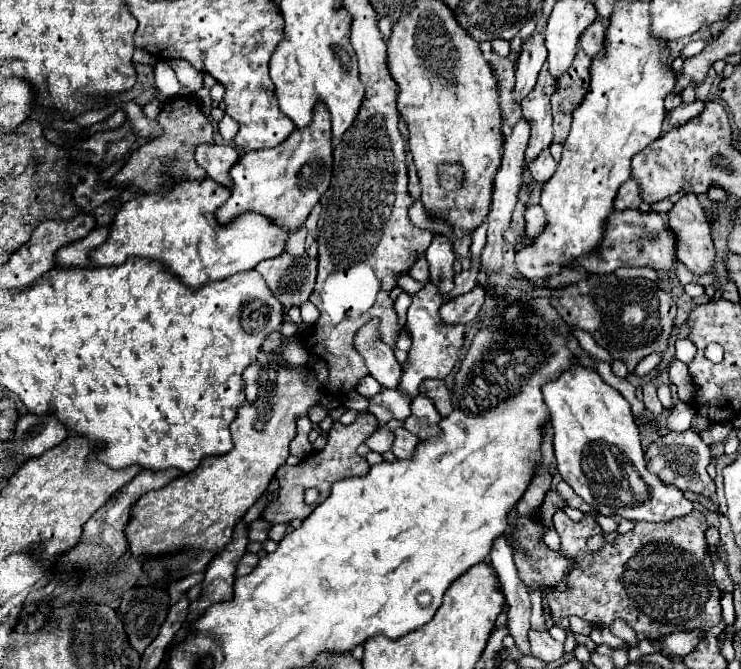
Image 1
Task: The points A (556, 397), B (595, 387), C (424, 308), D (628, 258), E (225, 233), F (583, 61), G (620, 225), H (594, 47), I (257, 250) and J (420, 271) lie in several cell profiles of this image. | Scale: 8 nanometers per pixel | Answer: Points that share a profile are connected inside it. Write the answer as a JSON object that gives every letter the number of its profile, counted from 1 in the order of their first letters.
{"A":1,"B":1,"C":2,"D":3,"E":4,"F":5,"G":3,"H":6,"I":4,"J":7}

